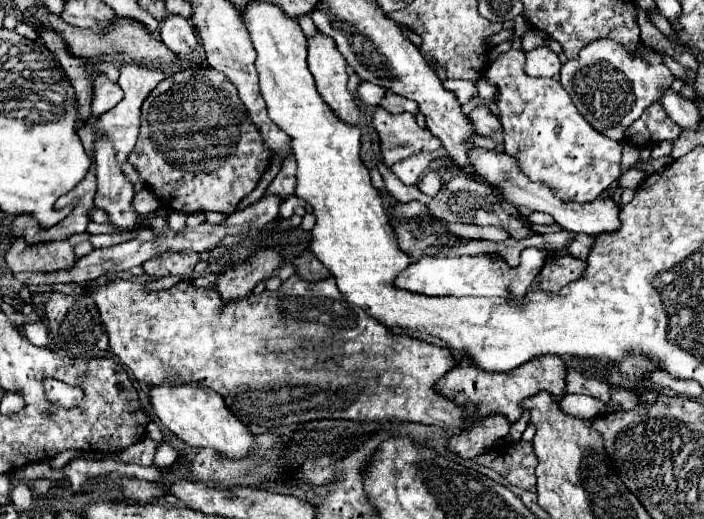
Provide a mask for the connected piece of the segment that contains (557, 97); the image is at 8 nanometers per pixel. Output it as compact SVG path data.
M511 50L511 52L505 52L497 58L495 64L489 66L489 70L485 72L485 78L497 88L497 96L495 96L495 104L499 108L499 120L503 124L503 134L505 134L505 152L511 154L513 158L517 158L521 162L521 168L525 170L525 174L529 174L529 178L537 180L537 182L547 182L549 188L553 188L553 192L563 198L563 200L579 200L579 202L591 202L593 198L597 198L611 182L615 182L619 176L621 176L621 144L599 134L575 108L571 96L565 92L565 88L555 80L555 78L529 78L525 72L523 72L523 50Z

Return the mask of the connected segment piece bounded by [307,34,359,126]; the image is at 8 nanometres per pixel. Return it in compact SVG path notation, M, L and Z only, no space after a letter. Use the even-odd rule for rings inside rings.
M317 34L309 40L309 70L317 82L317 90L331 110L347 124L359 122L357 100L347 88L347 62L337 50L333 38Z

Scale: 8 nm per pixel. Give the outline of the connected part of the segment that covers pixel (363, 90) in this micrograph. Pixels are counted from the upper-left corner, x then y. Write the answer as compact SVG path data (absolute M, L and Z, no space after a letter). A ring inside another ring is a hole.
M361 82L359 88L357 88L355 98L361 100L365 106L377 106L377 104L381 102L383 94L385 94L385 90L383 90L381 86L377 86L377 84L369 84L369 82Z

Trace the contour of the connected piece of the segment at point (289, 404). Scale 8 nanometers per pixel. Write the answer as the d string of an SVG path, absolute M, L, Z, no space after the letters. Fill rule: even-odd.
M297 274L287 278L279 290L265 290L261 294L253 296L243 296L233 302L225 302L217 288L199 288L193 282L179 282L169 290L161 292L151 292L147 284L137 284L137 282L125 282L125 280L115 280L109 282L108 286L98 286L89 284L87 286L89 296L92 296L100 314L100 322L109 336L109 346L111 352L133 372L135 380L147 382L147 384L161 384L161 382L201 382L203 386L215 390L227 404L227 408L241 420L241 422L251 422L257 426L281 426L281 424L297 424L305 422L305 418L343 418L343 420L399 420L399 422L419 422L419 424L435 424L445 430L463 430L465 422L461 416L471 414L473 406L459 408L455 402L449 402L449 398L437 394L433 390L437 378L441 378L449 368L455 366L451 354L447 348L433 346L429 342L409 338L409 336L395 336L391 334L389 328L379 324L377 320L369 318L359 306L349 304L341 292L335 286L335 278L329 276L319 282L309 282Z

